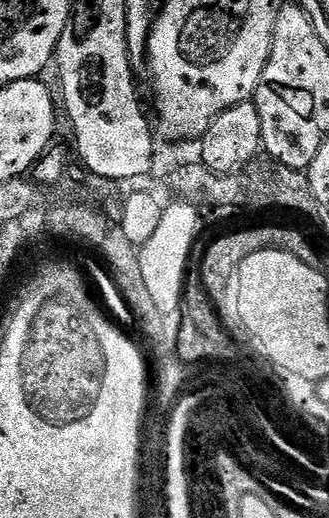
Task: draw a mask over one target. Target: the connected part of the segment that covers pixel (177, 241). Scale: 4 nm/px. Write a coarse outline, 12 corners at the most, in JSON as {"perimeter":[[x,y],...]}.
{"perimeter":[[164,206],[138,250],[145,286],[164,317],[182,308],[200,210]]}

